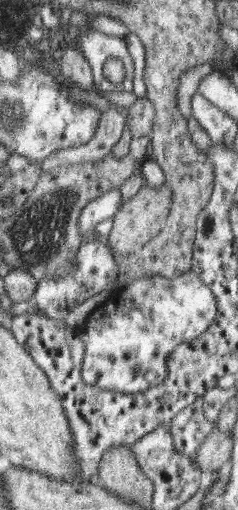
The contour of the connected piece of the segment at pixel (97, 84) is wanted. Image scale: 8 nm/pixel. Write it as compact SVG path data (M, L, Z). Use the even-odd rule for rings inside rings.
M80 27L80 34L73 43L74 47L90 62L93 71L94 88L102 92L133 92L134 62L128 53L125 38L92 30L90 27ZM108 57L119 58L124 65L125 79L114 85L103 75L103 65Z

